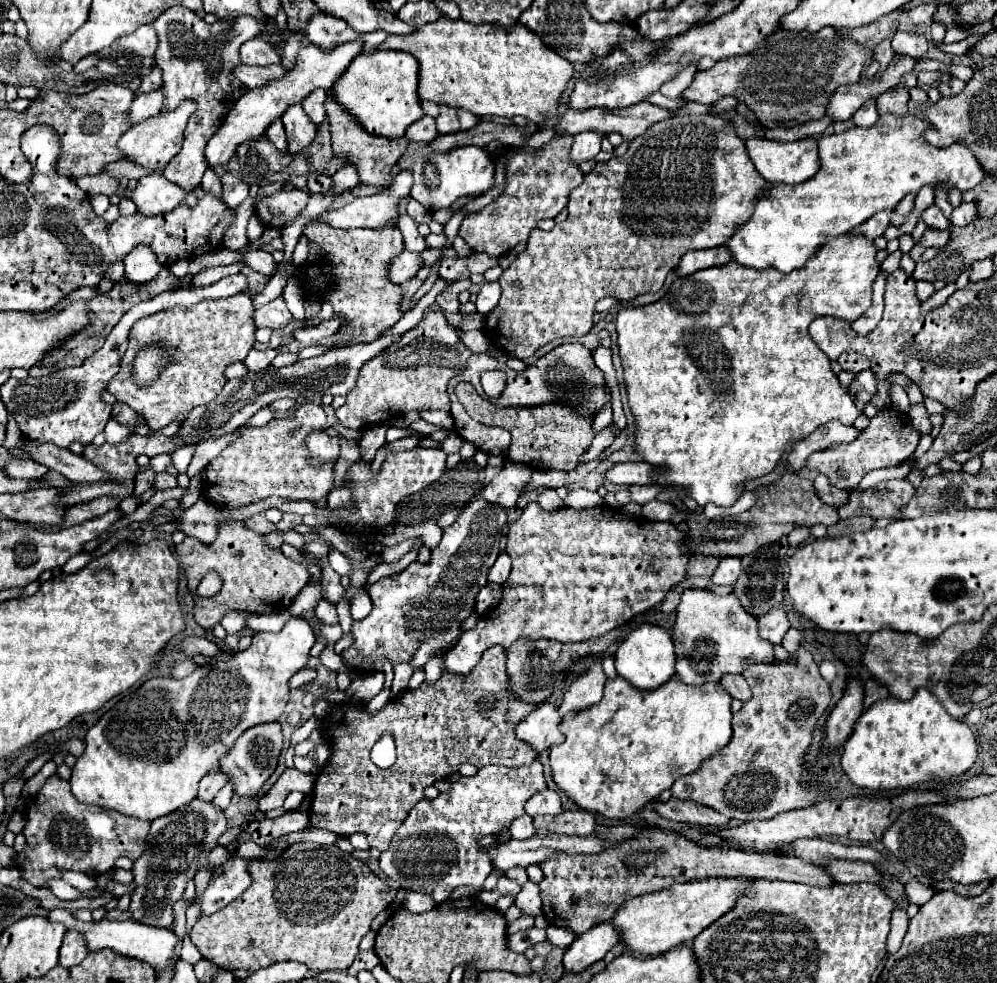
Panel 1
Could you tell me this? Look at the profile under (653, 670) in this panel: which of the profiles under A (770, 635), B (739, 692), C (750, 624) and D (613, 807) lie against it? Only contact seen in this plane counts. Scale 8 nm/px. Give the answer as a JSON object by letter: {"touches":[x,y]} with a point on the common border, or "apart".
{"A":"apart","B":"apart","C":{"touches":[673,652]},"D":{"touches":[643,689]}}

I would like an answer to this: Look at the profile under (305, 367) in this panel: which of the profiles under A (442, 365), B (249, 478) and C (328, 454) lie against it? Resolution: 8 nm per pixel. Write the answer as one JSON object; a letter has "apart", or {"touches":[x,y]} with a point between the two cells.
{"A":{"touches":[376,356]},"B":{"touches":[239,428]},"C":"apart"}

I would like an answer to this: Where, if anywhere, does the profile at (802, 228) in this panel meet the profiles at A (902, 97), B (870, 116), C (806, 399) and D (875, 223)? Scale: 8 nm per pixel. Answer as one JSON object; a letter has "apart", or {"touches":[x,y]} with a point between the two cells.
{"A":{"touches":[890,113]},"B":{"touches":[868,126]},"C":{"touches":[793,269]},"D":{"touches":[871,217]}}

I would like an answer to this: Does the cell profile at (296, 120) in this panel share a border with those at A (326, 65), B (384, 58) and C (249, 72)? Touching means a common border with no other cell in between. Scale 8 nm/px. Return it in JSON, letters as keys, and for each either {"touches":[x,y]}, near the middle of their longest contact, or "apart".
{"A":{"touches":[288,108]},"B":"apart","C":"apart"}

